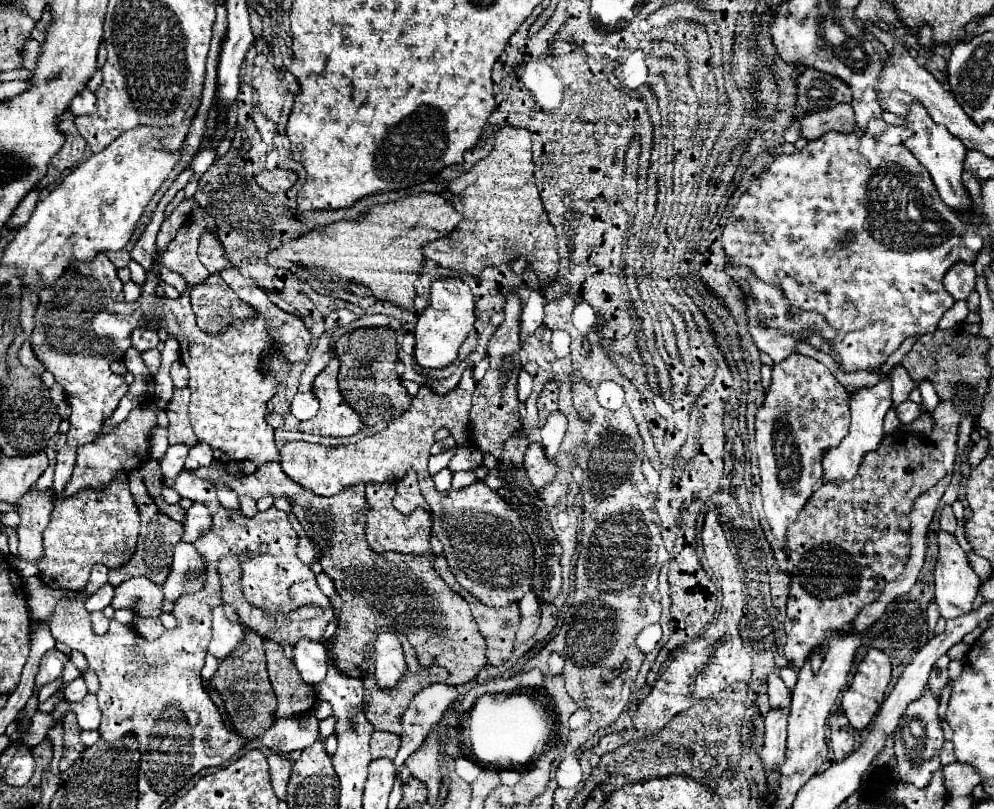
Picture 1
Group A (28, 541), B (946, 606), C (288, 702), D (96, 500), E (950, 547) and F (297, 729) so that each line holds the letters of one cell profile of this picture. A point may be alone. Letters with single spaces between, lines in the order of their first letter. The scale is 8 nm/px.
A
B E
C
D
F

